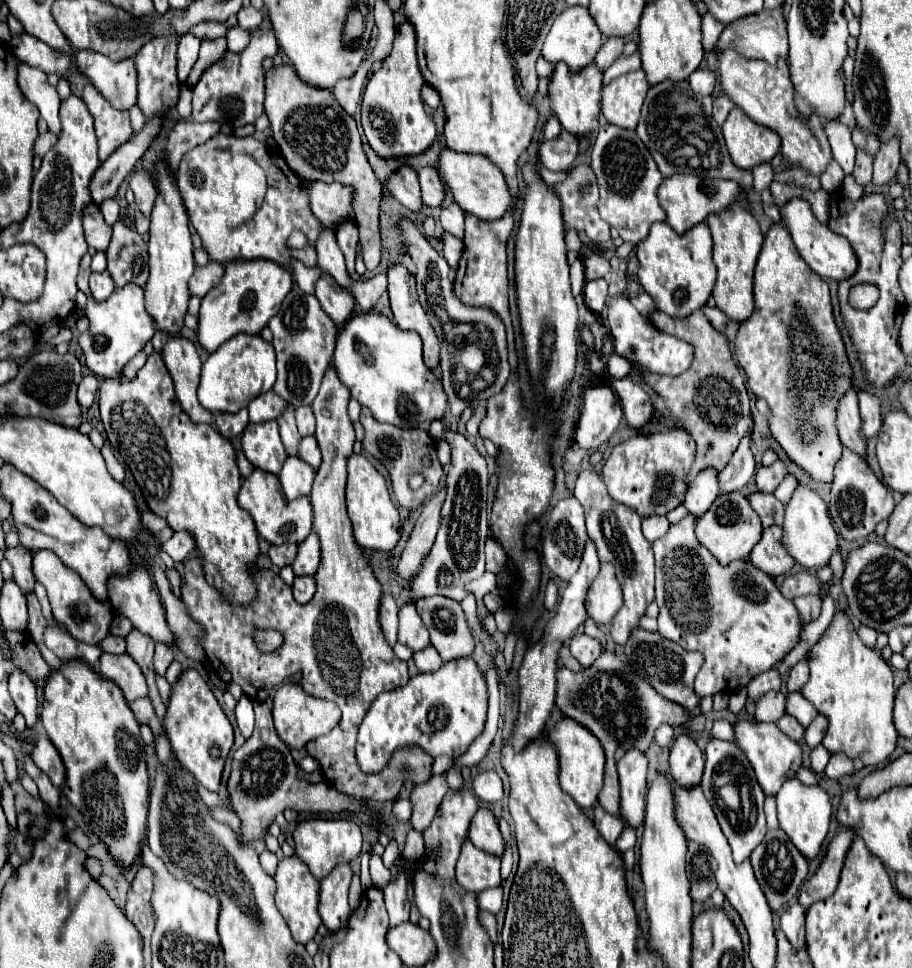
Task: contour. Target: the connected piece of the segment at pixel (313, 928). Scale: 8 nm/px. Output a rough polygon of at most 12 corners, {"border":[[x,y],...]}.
{"border":[[296,856],[278,862],[276,906],[300,944],[318,934],[318,880]]}

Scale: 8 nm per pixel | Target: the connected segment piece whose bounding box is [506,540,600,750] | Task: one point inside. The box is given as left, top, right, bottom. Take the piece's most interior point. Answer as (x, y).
(536, 679)

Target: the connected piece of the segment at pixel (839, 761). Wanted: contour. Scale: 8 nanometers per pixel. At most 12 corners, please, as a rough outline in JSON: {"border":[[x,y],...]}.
{"border":[[832,754],[824,770],[828,778],[842,778],[854,772],[846,754]]}

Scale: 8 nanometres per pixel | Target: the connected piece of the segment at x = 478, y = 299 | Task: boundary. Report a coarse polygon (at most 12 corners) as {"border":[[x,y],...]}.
{"border":[[466,213],[454,294],[508,320],[506,240],[500,222]]}

